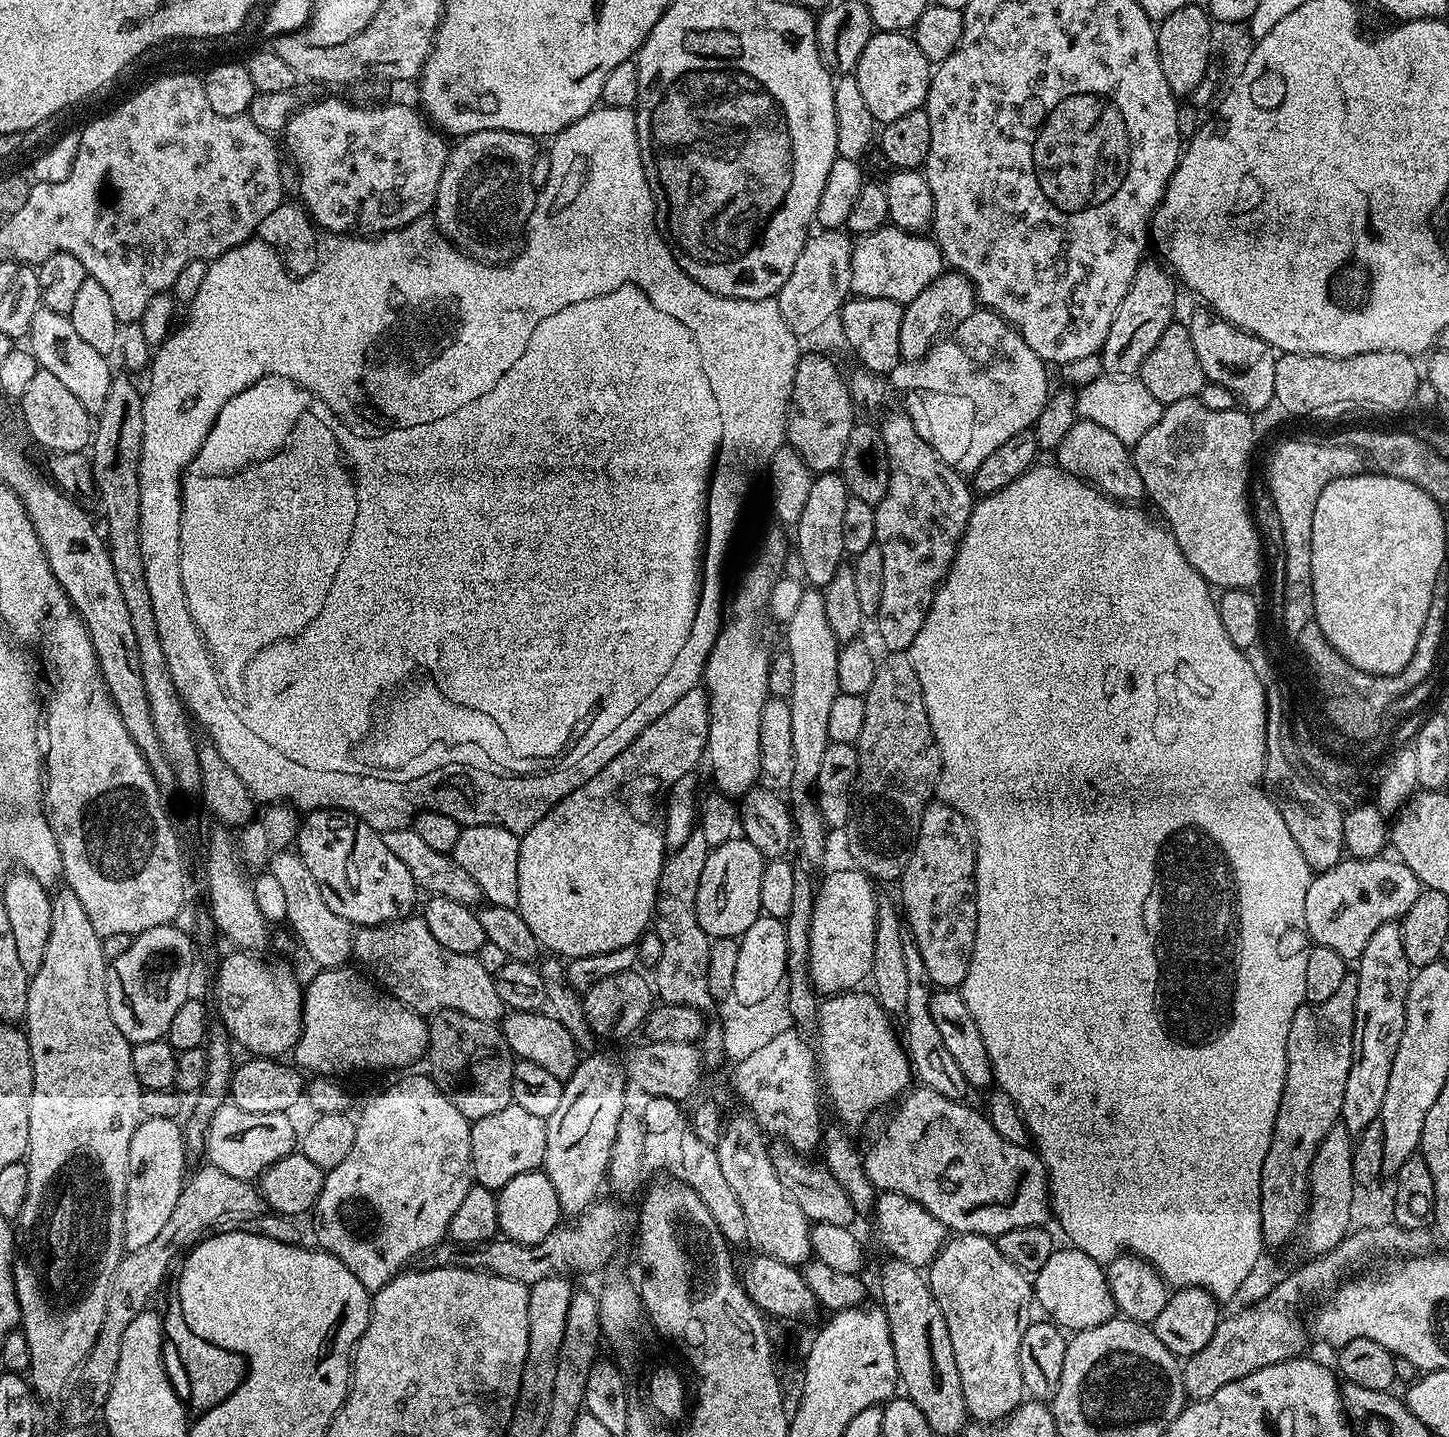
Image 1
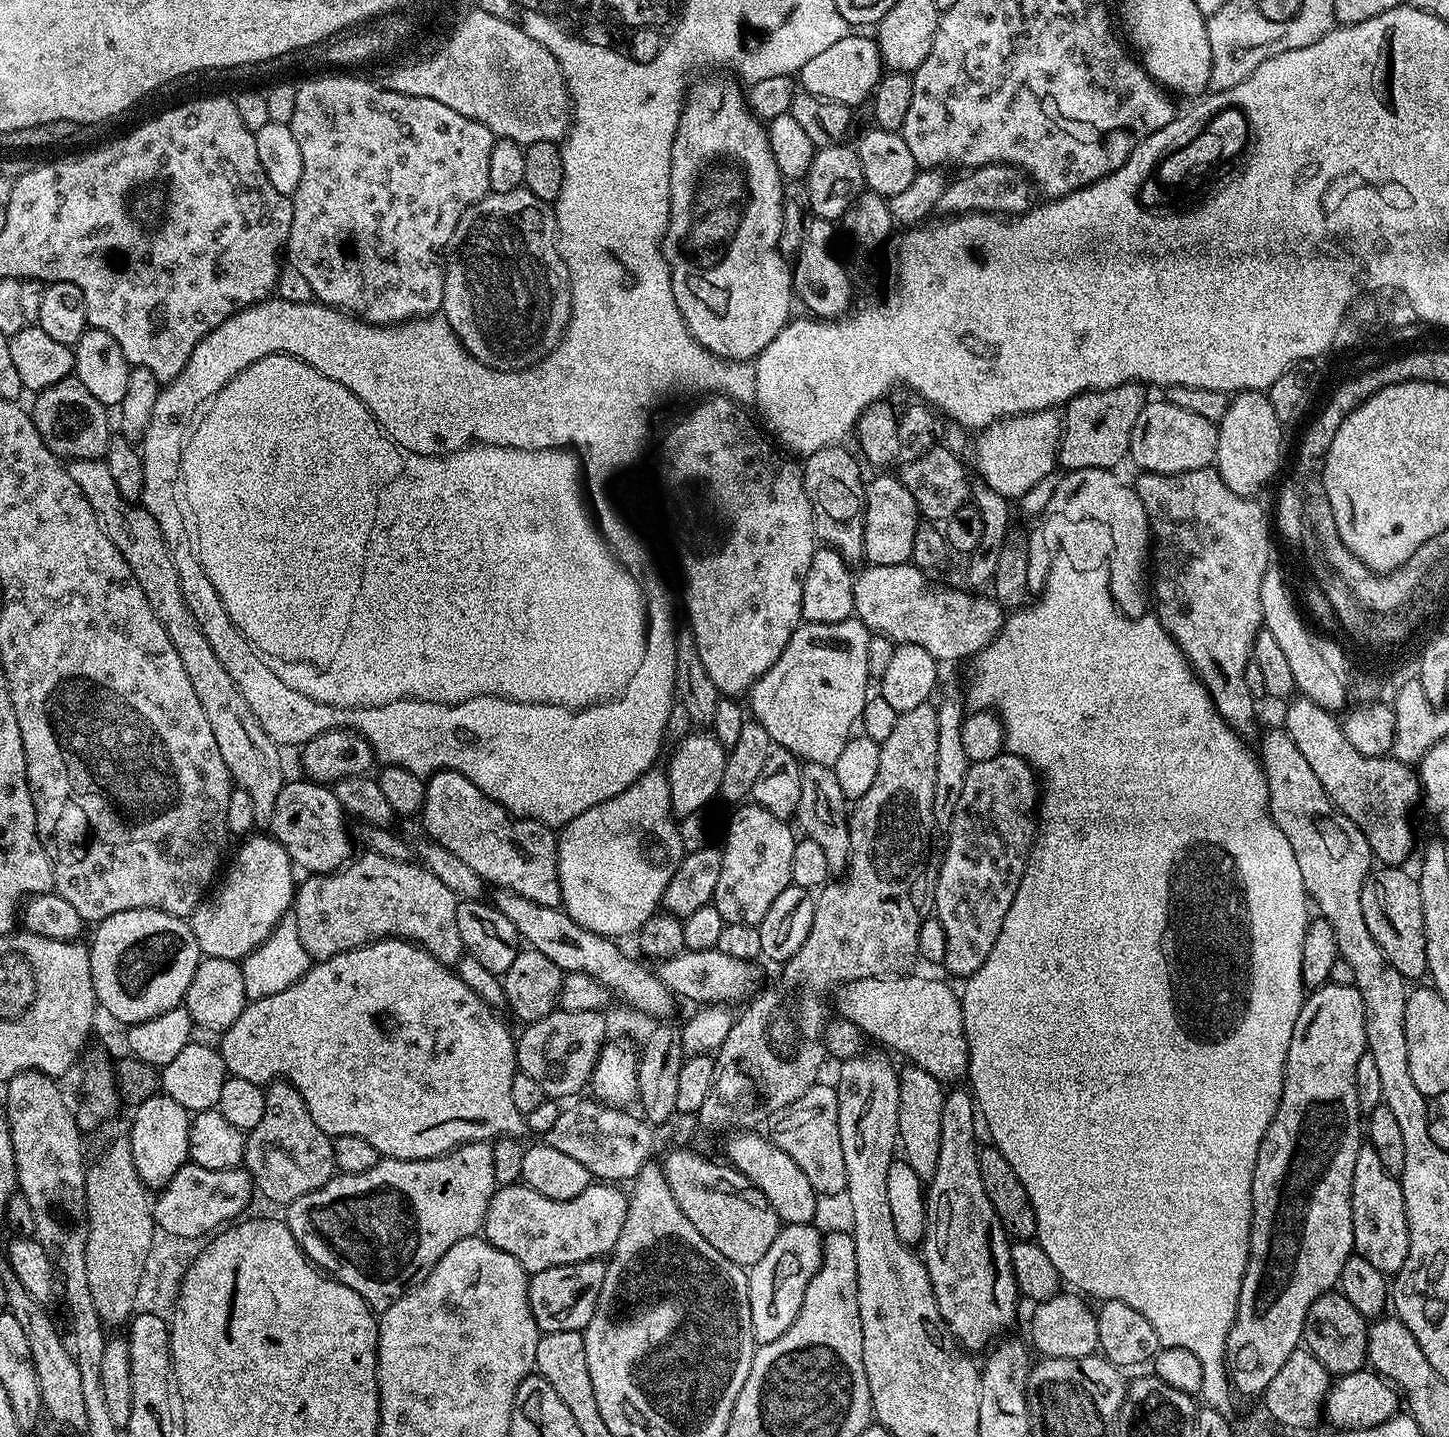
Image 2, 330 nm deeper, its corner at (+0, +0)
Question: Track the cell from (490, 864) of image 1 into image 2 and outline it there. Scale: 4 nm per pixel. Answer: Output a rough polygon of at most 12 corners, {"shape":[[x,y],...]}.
{"shape":[[457,772],[424,828],[489,885],[560,908],[557,833]]}

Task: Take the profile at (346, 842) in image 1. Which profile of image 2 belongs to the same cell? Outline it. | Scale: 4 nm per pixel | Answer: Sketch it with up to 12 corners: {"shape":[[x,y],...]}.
{"shape":[[289,779],[271,835],[297,869],[331,874],[353,855],[331,787]]}

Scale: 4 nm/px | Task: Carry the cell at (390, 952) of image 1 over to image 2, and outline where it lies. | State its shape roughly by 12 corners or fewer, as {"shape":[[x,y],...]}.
{"shape":[[367,850],[301,879],[313,961],[373,940],[465,955],[458,897],[416,862]]}

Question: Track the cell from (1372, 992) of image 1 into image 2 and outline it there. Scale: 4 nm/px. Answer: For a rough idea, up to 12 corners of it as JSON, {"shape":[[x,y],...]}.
{"shape":[[1372,1145],[1354,1158],[1354,1252],[1399,1272],[1408,1219]]}

